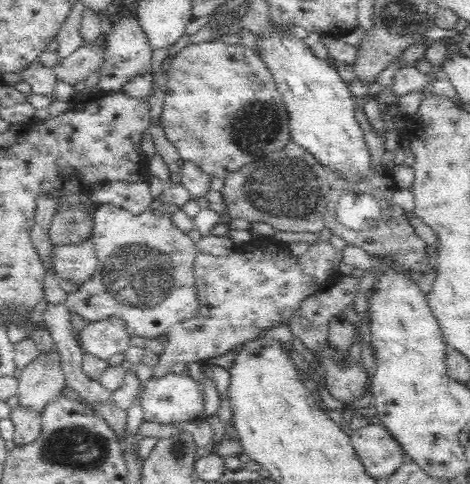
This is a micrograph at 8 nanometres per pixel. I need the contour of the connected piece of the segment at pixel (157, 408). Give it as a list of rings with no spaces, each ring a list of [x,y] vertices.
[[[171,371],[162,375],[152,375],[143,385],[144,389],[139,391],[138,403],[140,403],[140,408],[142,408],[144,420],[168,424],[174,421],[180,422],[203,418],[204,402],[202,386],[193,380],[192,377],[186,374],[178,375]]]

